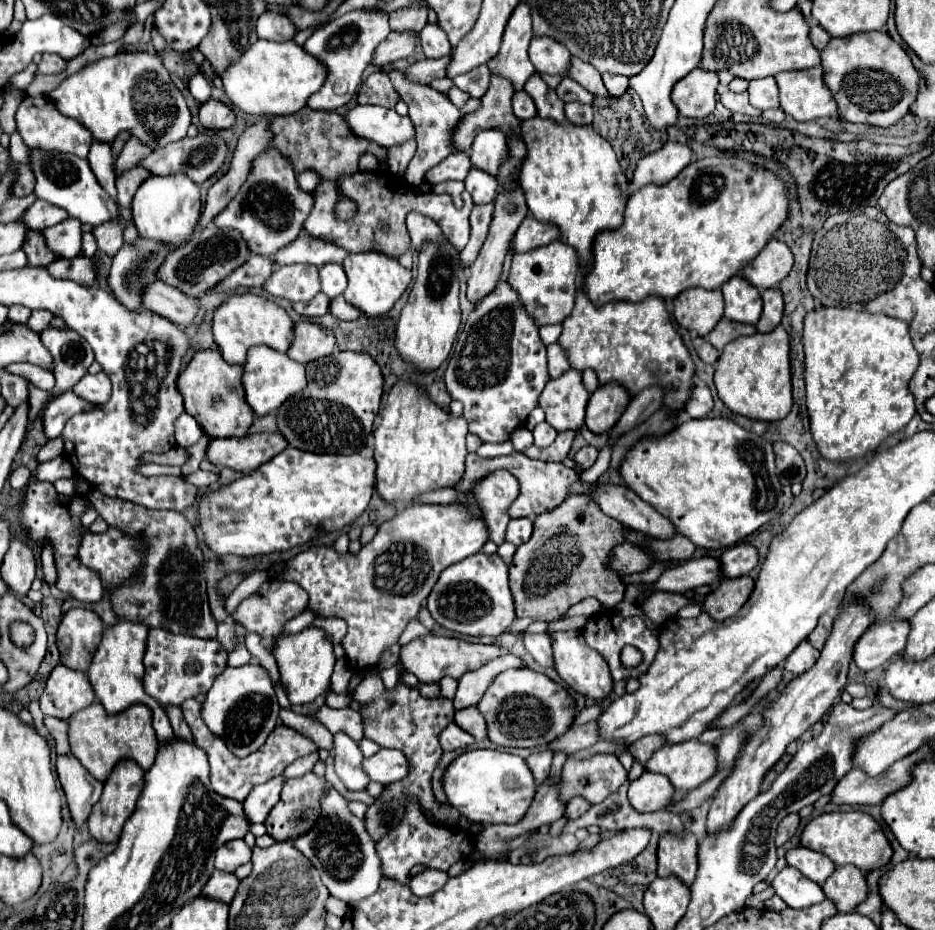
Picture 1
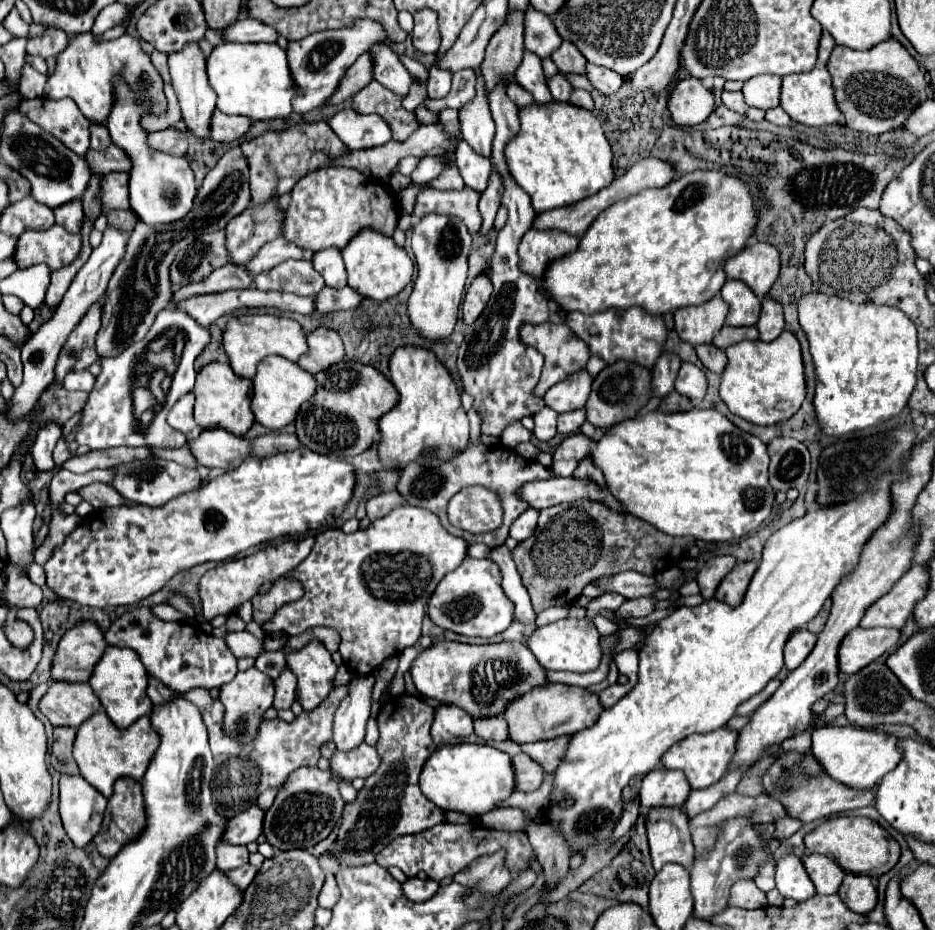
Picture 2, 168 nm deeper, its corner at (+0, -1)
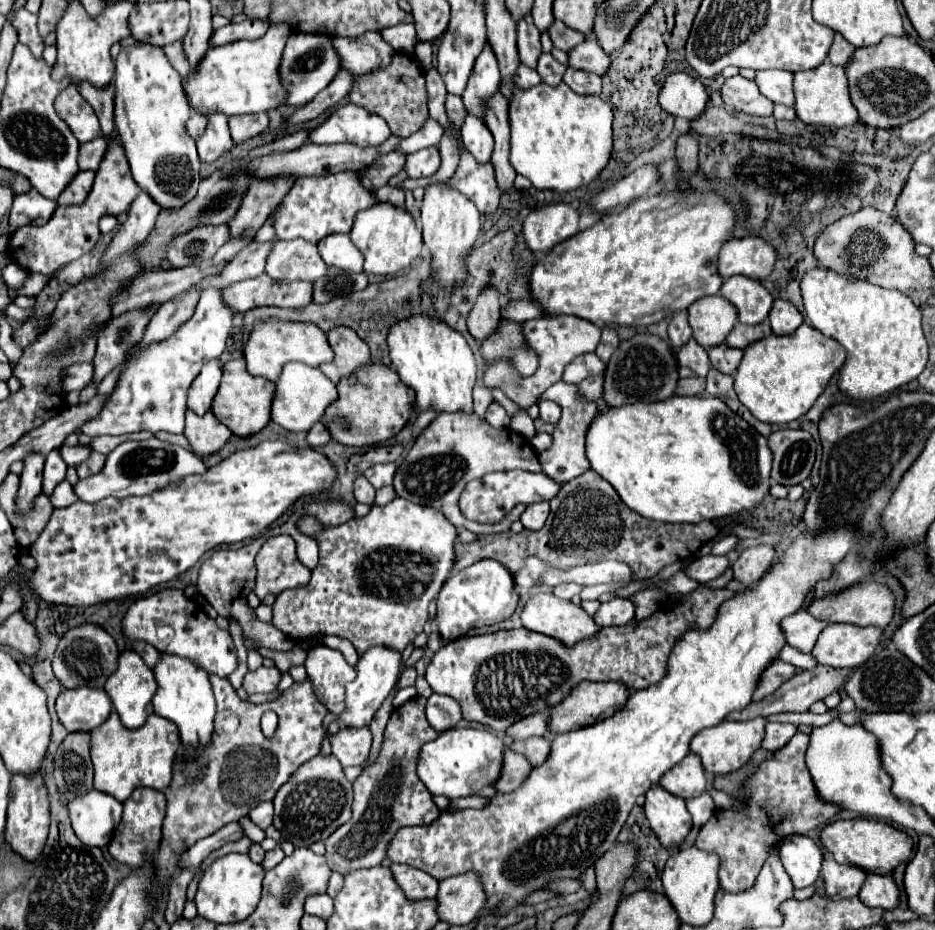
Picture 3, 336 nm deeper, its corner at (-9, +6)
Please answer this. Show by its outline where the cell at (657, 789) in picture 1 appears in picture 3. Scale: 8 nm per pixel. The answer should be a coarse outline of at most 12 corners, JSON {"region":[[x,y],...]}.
{"region":[[684,757],[658,781],[682,799],[698,797],[708,777],[700,757]]}

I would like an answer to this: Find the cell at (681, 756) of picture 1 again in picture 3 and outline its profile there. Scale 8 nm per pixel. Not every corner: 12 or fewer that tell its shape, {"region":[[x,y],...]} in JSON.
{"region":[[766,719],[702,729],[690,753],[704,771],[740,769],[760,747]]}

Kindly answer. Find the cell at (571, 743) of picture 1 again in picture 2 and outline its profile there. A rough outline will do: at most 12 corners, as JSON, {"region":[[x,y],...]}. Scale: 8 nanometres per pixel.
{"region":[[569,736],[523,744],[545,772],[555,770]]}

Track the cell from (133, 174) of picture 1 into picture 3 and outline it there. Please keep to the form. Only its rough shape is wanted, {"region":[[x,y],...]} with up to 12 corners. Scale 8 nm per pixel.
{"region":[[116,143],[84,205],[58,205],[42,227],[10,237],[30,273],[90,253],[100,217],[126,211],[142,189]]}

